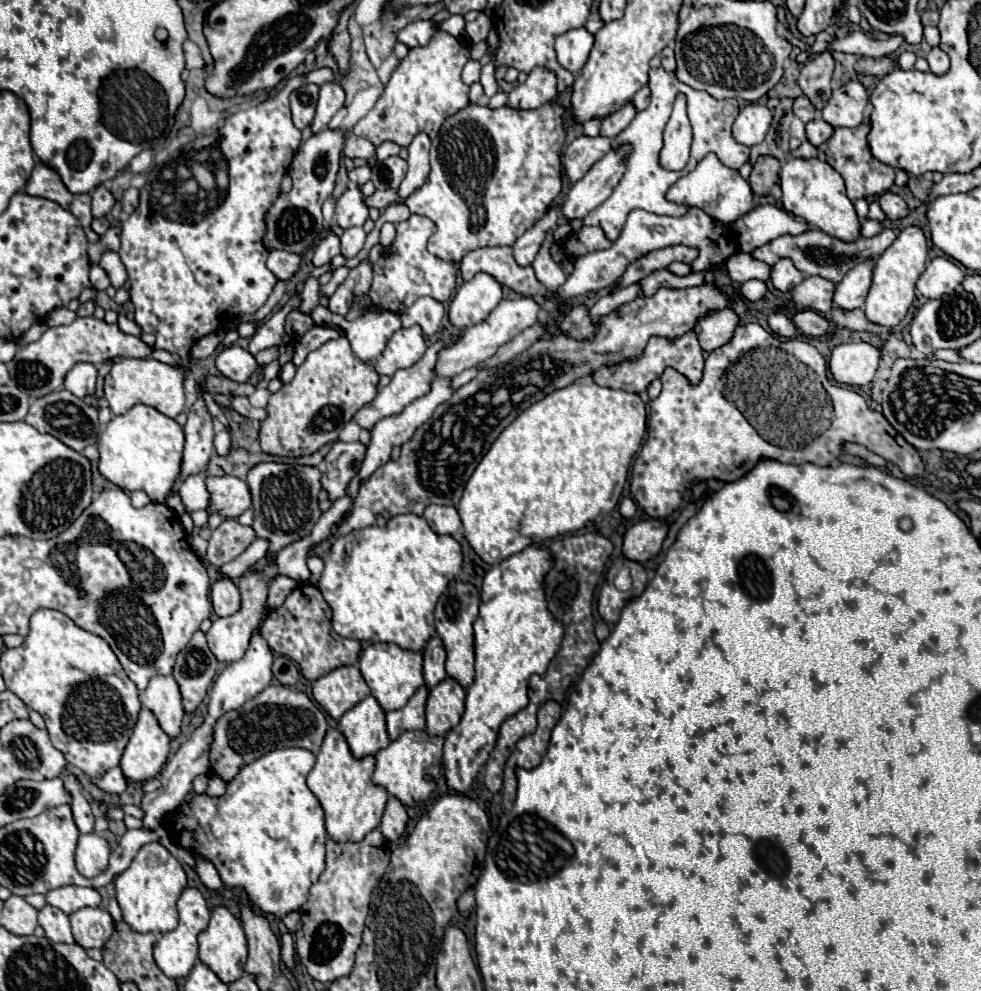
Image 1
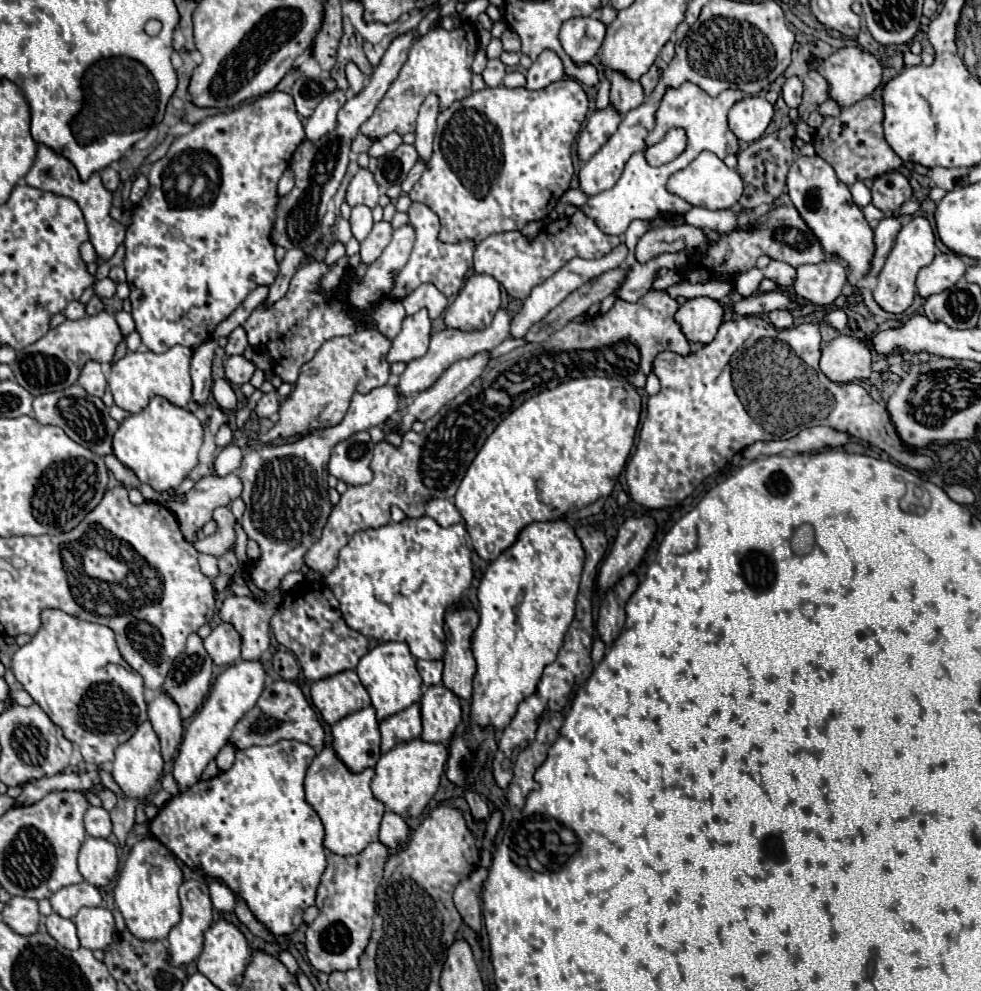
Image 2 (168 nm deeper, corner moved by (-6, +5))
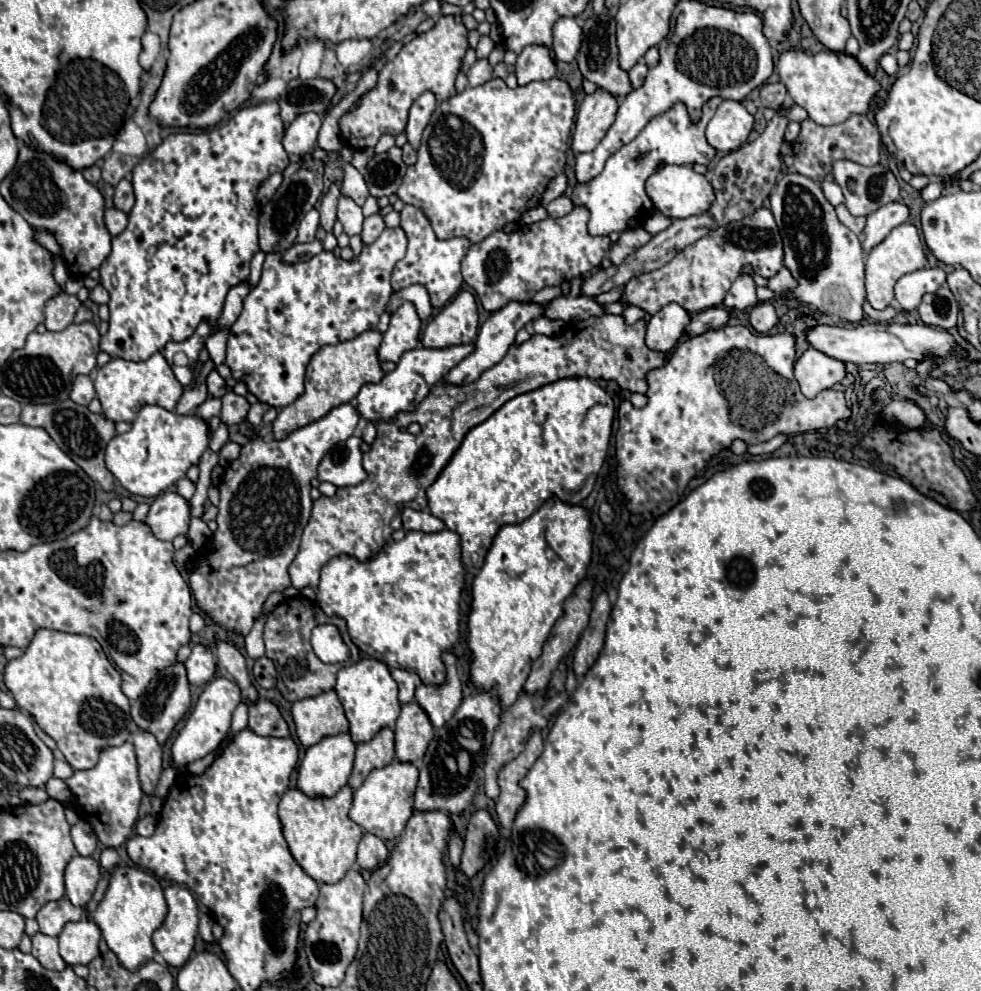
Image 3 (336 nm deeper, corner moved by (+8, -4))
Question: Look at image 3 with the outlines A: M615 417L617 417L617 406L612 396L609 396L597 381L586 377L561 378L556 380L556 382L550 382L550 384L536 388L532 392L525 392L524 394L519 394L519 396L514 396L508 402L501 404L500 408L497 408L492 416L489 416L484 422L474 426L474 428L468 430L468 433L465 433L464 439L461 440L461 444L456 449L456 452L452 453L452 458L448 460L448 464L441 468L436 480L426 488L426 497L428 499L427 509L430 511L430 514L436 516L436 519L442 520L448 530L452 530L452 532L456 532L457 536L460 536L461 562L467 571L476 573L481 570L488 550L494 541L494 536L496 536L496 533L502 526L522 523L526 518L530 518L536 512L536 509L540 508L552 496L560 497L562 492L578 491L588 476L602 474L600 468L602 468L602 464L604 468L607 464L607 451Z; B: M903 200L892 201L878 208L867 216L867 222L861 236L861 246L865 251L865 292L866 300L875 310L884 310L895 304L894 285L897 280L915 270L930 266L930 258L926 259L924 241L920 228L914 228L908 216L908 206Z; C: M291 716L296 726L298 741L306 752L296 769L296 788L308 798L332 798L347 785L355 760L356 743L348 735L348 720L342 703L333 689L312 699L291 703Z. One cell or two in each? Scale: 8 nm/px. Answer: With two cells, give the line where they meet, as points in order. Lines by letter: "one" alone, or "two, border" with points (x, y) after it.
A: one
B: two, border (910, 220), (896, 225), (866, 254)
C: two, border (346, 733), (329, 735), (306, 749)

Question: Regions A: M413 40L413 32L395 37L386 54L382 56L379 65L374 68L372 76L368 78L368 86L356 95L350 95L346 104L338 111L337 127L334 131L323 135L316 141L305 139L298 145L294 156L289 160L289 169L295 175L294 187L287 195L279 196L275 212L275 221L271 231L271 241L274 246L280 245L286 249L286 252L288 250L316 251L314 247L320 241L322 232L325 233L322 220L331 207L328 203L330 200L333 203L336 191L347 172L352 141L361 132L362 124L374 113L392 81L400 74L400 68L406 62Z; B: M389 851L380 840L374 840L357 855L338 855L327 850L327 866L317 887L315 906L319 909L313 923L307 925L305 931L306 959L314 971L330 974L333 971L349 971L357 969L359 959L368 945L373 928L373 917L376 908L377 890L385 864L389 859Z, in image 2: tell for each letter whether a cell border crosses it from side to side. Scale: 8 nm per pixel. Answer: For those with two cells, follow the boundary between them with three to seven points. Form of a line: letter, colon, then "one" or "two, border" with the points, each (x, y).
A: one
B: one

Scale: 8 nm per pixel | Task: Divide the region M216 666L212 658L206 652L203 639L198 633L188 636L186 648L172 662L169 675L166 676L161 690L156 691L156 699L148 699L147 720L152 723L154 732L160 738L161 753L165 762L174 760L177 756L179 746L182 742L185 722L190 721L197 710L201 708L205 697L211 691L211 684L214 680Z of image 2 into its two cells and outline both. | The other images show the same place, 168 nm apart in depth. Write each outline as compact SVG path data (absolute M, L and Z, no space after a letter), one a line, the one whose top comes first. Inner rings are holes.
M192 633L188 636L184 652L180 653L172 662L169 675L166 676L161 688L180 707L180 716L184 722L188 722L193 718L197 710L201 708L205 697L209 695L215 675L215 671L212 673L212 669L215 670L216 666L204 648L202 637L198 633Z
M156 691L156 699L148 699L147 720L160 738L161 753L165 762L174 760L182 742L185 722L180 716L180 707L166 691Z

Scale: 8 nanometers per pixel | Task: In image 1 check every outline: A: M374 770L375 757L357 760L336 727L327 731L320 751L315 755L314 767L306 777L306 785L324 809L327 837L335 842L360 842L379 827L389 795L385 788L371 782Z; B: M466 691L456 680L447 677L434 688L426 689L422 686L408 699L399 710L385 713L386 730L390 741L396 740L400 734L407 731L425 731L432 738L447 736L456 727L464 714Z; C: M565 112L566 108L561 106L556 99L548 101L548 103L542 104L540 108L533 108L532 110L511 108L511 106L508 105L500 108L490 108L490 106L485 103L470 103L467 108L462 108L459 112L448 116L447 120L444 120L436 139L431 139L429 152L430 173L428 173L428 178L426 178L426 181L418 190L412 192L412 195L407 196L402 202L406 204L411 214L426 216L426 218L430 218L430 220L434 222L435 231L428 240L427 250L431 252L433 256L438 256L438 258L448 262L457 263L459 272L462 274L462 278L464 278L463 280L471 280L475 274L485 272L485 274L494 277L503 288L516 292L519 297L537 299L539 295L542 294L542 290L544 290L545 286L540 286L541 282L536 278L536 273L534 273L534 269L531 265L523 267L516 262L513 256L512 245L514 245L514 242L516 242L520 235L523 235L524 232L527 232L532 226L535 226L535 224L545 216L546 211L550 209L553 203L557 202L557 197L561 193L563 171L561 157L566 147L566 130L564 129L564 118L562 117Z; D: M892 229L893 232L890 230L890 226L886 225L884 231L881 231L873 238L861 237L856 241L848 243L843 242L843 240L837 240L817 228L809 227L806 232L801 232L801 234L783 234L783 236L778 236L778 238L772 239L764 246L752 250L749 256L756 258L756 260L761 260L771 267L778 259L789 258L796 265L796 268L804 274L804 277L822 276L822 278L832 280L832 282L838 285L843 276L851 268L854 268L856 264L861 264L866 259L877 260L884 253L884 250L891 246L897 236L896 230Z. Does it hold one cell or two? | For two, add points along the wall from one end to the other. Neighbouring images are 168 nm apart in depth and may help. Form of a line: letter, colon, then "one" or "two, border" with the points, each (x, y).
A: one
B: two, border (429, 689), (424, 709), (425, 730)
C: two, border (511, 247), (509, 245), (478, 247), (472, 249), (458, 264)
D: one

